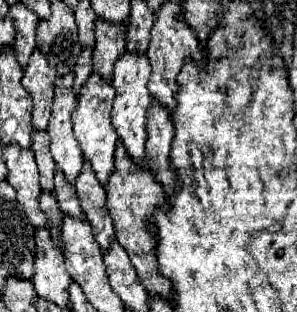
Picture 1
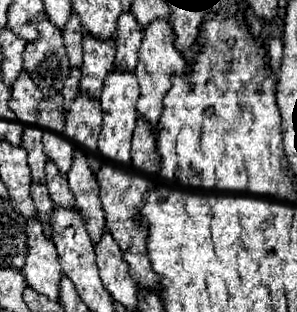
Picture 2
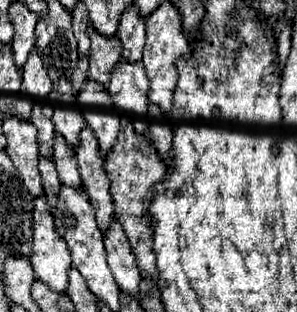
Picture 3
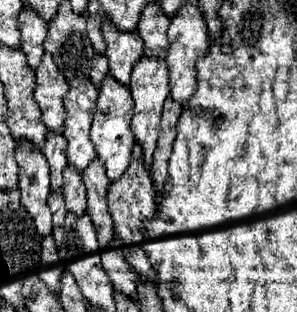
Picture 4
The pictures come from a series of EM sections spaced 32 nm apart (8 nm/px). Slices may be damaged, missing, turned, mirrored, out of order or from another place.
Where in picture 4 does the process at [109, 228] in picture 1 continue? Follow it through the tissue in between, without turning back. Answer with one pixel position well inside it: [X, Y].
[96, 186]

